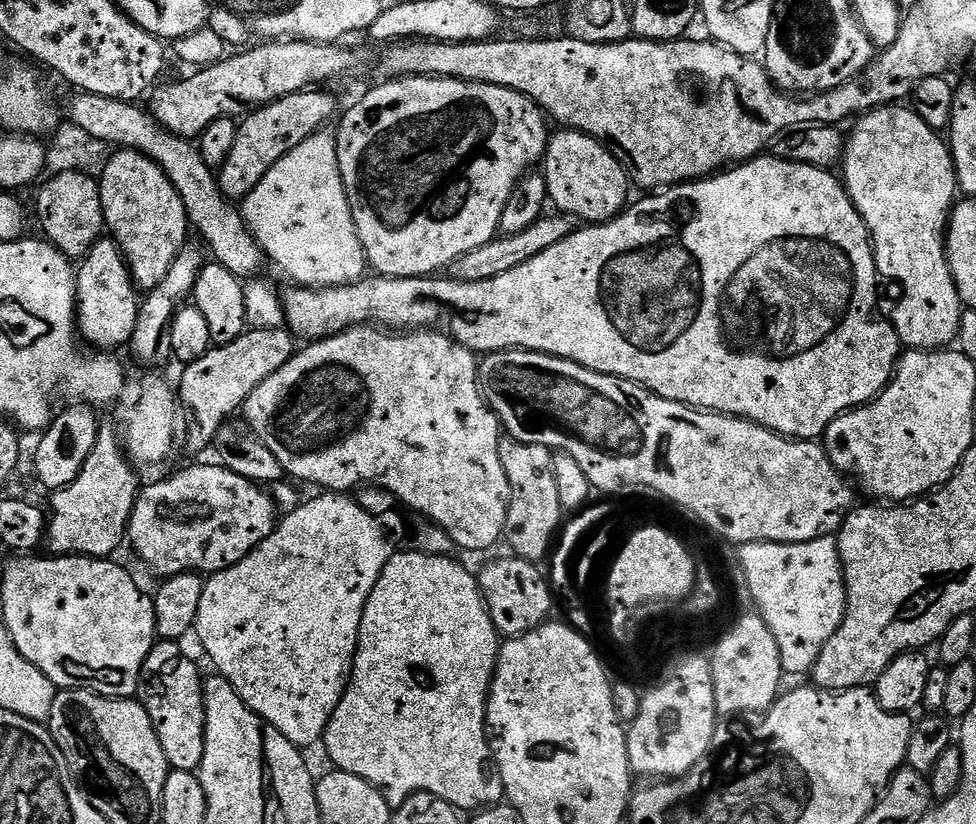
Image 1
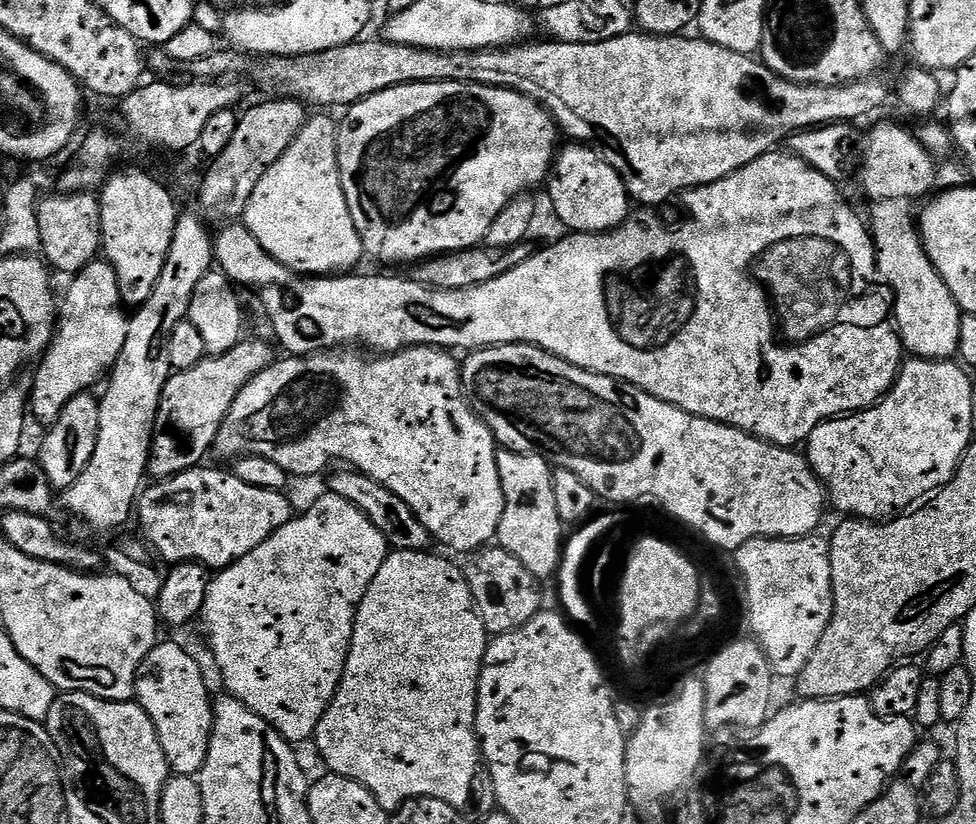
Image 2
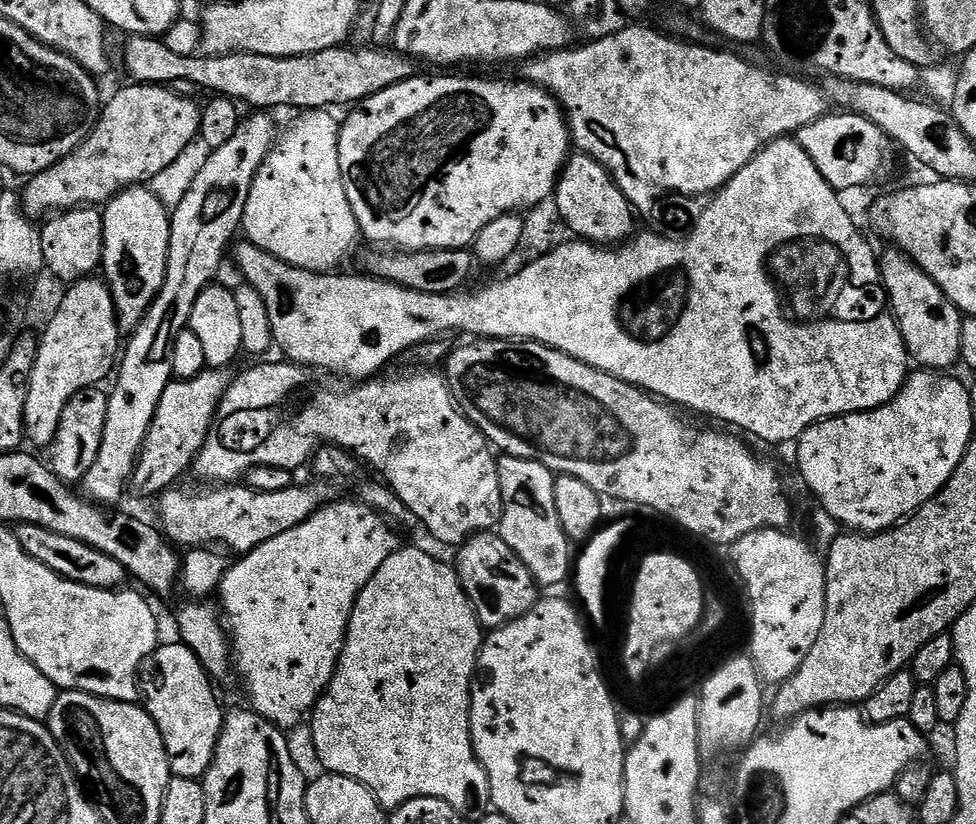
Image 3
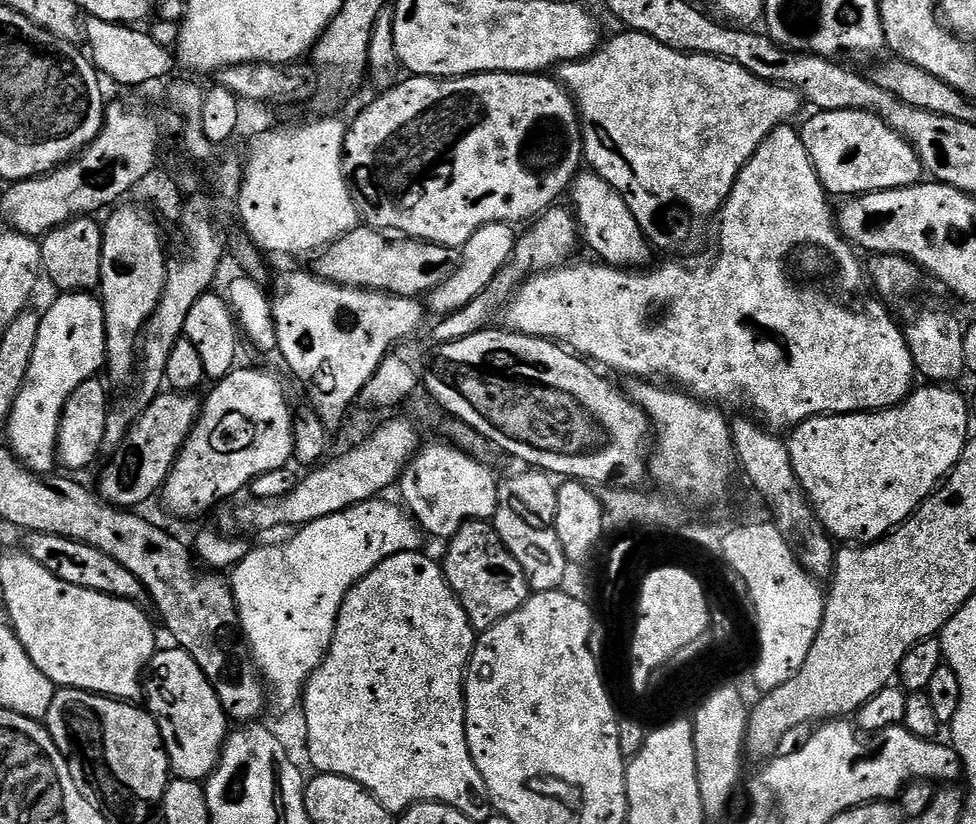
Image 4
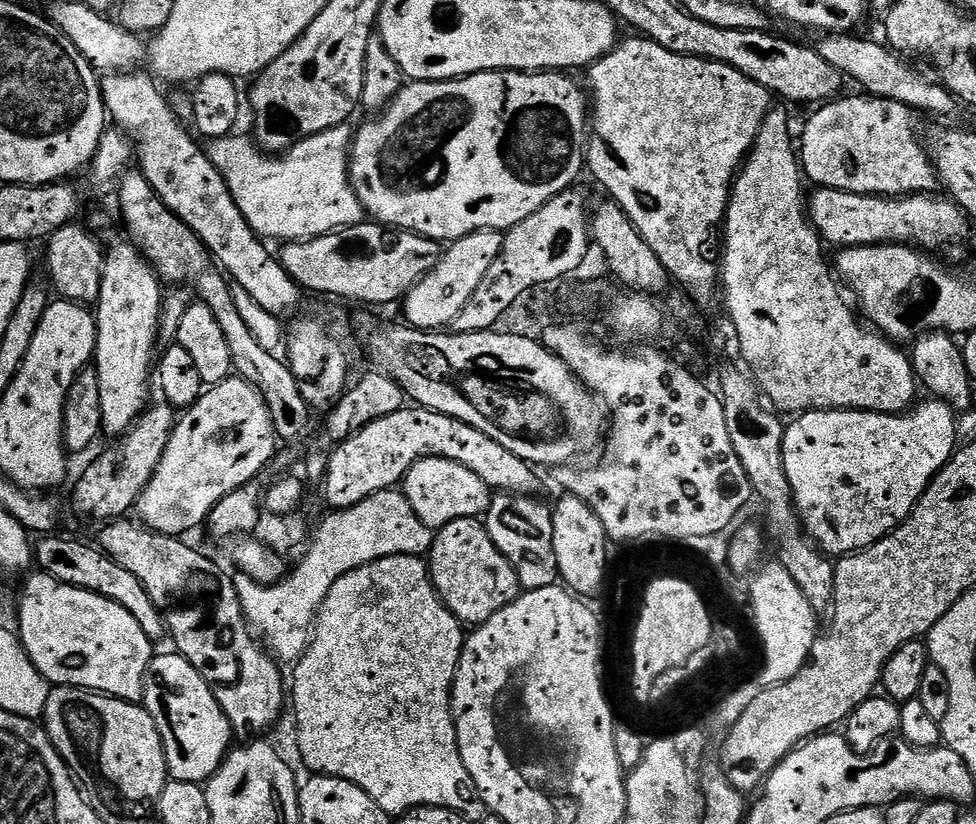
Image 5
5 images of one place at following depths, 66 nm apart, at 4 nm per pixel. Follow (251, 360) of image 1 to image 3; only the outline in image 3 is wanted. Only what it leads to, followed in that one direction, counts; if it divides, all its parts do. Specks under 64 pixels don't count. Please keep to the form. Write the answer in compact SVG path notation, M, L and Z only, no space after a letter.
M207 368L190 380L173 379L168 384L140 448L130 481L133 489L142 490L146 496L158 496L173 487L179 481L177 479L191 469L212 428L221 398L231 384L232 376L229 374L225 369Z

